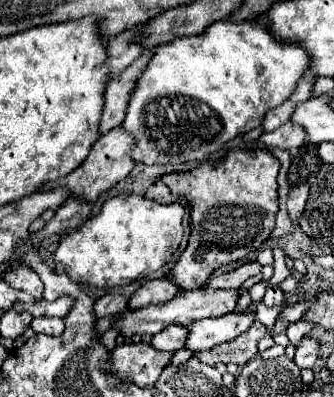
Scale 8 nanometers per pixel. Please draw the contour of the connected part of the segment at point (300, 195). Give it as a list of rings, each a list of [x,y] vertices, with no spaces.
[[[302,183],[294,189],[290,189],[290,195],[288,195],[288,217],[292,221],[296,221],[302,211],[304,211],[304,205],[306,205],[306,199],[308,199],[308,189],[310,189],[310,183]]]

